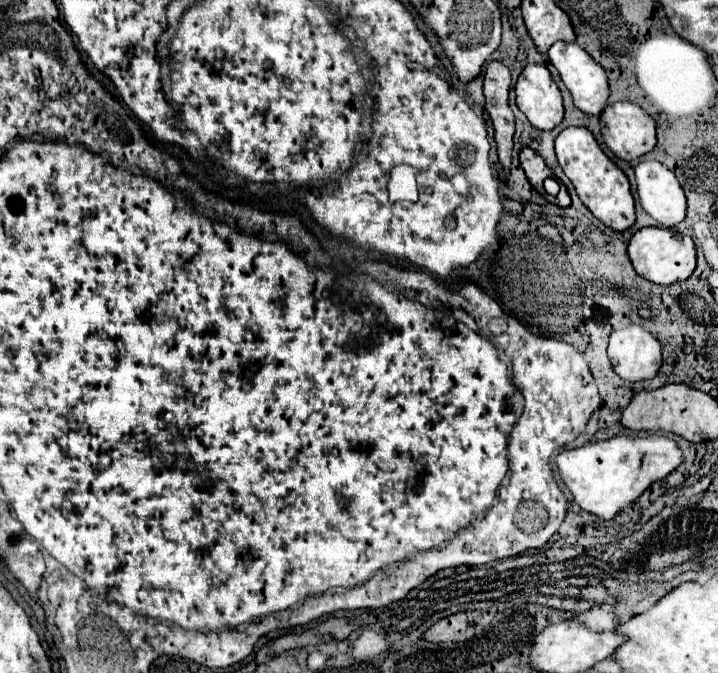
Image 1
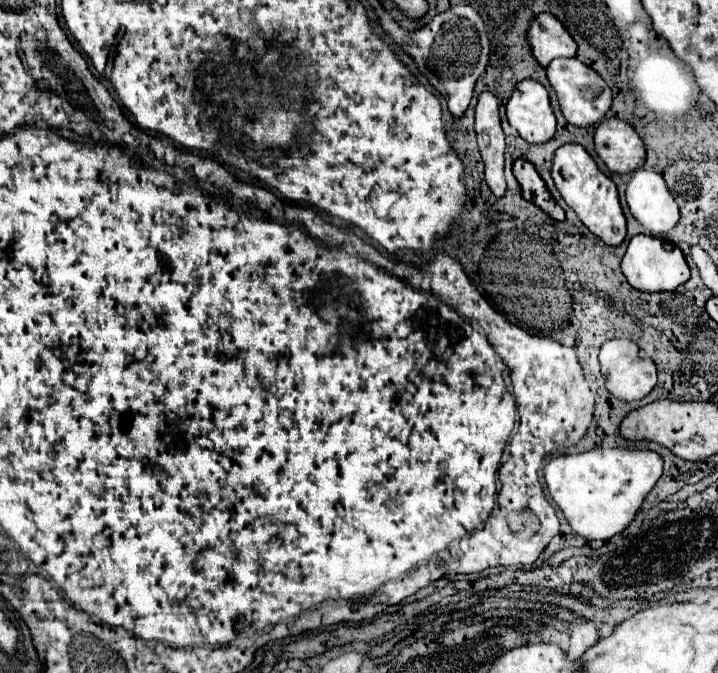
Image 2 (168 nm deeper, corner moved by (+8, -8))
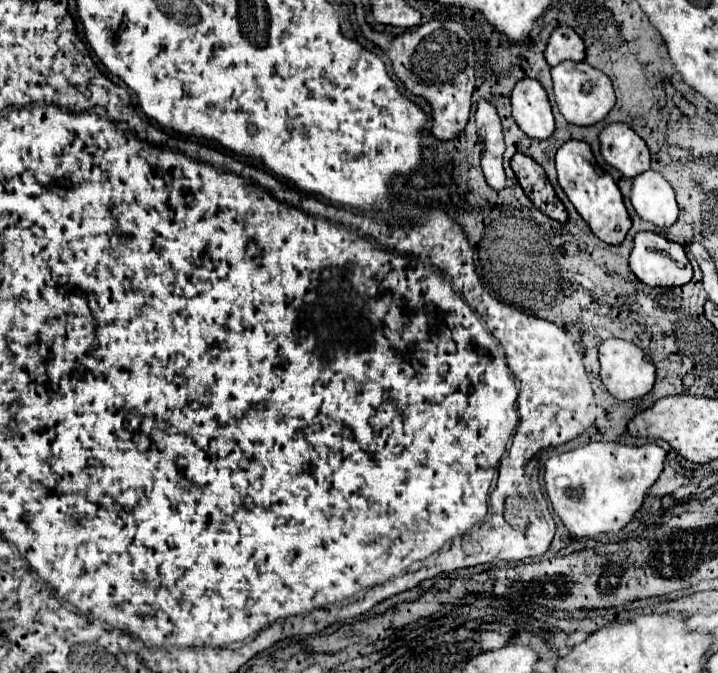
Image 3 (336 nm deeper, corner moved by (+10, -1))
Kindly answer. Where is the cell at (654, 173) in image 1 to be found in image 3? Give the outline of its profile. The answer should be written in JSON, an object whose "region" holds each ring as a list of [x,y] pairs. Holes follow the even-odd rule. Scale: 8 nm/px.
{"region":[[[654,170],[642,172],[632,180],[632,206],[642,220],[668,228],[678,218],[678,204],[672,186],[666,178]]]}

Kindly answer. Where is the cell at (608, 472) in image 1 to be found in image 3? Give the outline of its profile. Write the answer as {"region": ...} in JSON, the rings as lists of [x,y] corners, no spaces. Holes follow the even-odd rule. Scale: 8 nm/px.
{"region":[[[590,442],[582,448],[552,456],[544,482],[554,512],[574,536],[618,532],[640,510],[648,488],[662,472],[666,452],[656,444],[626,446],[618,442]]]}

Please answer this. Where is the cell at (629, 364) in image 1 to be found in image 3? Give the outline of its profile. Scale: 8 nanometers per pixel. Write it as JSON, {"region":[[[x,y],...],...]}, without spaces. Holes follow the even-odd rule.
{"region":[[[608,338],[600,344],[600,378],[608,392],[618,400],[640,398],[648,394],[654,386],[654,364],[636,344],[620,338]]]}

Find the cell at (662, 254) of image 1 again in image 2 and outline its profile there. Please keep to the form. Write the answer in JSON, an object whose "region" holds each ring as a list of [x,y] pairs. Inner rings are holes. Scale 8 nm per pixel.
{"region":[[[636,235],[630,239],[628,251],[622,259],[622,271],[628,283],[638,291],[674,291],[690,279],[690,267],[682,251],[662,237],[650,235]]]}

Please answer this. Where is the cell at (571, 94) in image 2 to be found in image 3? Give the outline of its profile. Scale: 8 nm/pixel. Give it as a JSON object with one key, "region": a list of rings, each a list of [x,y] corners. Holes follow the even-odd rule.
{"region":[[[570,60],[560,62],[560,66],[552,68],[552,80],[554,80],[554,96],[558,102],[558,108],[570,124],[592,126],[604,120],[606,114],[616,104],[610,78],[586,62],[570,62]]]}

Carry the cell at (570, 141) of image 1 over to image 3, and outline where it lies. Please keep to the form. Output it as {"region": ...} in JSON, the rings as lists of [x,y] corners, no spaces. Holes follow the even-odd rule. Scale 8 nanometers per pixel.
{"region":[[[568,140],[566,144],[562,144],[556,152],[556,170],[562,190],[566,192],[578,214],[584,218],[584,222],[592,228],[592,232],[606,244],[620,244],[632,222],[622,202],[620,188],[616,186],[614,178],[598,166],[590,146],[582,140]]]}

